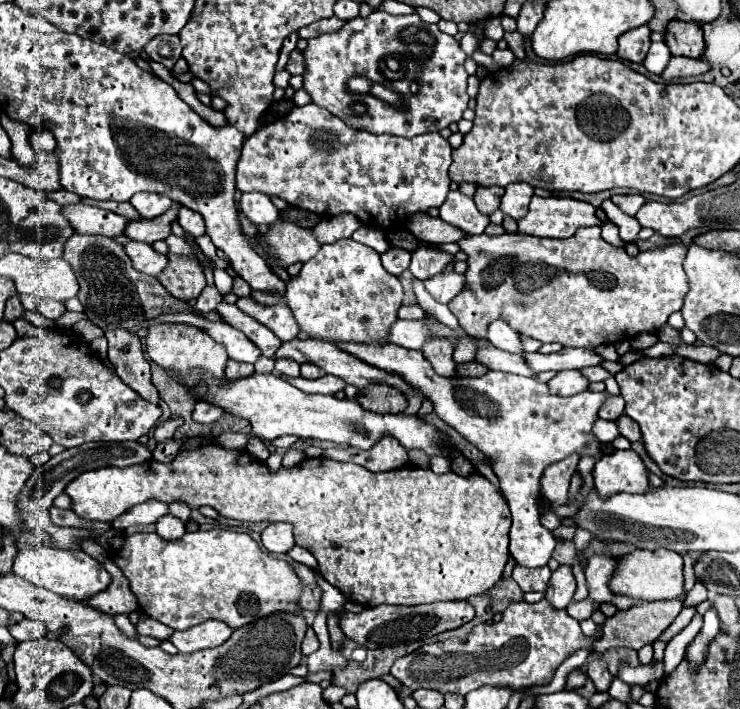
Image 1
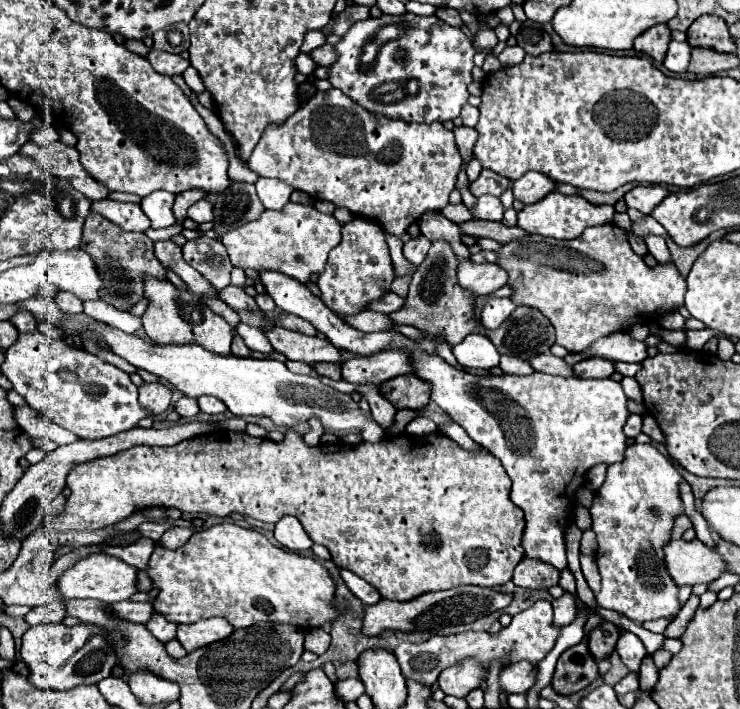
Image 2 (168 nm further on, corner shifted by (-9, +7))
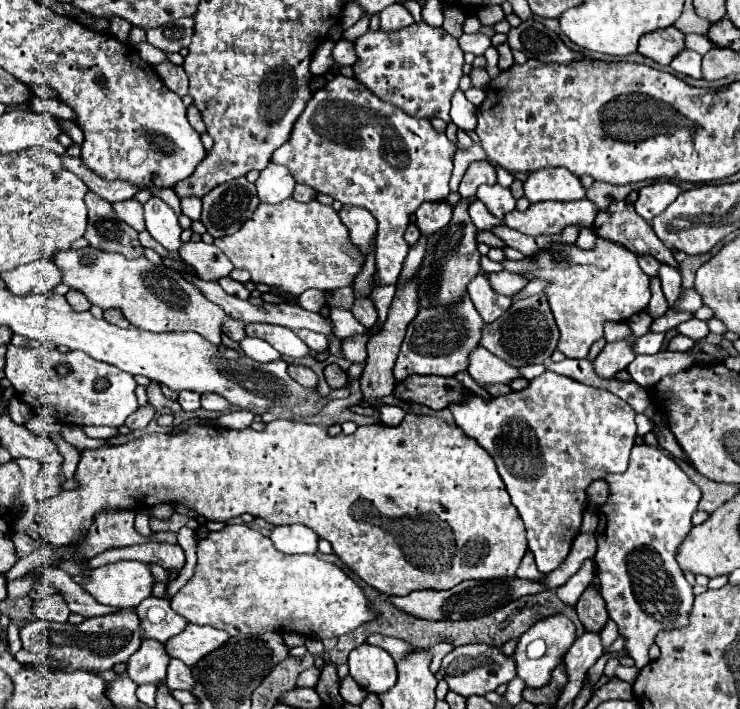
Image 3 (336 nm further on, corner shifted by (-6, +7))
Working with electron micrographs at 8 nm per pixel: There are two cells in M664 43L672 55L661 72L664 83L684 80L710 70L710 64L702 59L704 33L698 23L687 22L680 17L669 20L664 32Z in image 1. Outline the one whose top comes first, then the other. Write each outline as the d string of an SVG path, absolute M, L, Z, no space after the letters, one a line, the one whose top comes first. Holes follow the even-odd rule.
M680 17L666 23L664 43L672 56L702 58L705 49L704 33L700 25Z
M671 56L667 67L661 72L661 79L664 83L668 83L698 76L709 70L710 64L702 58Z

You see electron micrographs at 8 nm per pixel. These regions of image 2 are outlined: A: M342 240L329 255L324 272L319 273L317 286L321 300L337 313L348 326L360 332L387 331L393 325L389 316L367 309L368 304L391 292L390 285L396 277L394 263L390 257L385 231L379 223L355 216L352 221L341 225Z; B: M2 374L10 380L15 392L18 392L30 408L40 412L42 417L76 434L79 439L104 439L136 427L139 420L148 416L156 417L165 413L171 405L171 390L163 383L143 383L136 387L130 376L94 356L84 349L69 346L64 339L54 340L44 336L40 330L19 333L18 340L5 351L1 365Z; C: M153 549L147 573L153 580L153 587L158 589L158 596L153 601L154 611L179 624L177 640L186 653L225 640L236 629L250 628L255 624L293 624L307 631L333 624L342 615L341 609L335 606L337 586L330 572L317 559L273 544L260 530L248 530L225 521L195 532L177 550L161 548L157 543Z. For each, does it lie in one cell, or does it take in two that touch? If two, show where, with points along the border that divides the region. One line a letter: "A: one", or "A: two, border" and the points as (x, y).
A: two, border (366, 309), (355, 314), (339, 315)
B: two, border (139, 388), (137, 400), (149, 415)
C: two, border (179, 624), (192, 623), (198, 619), (218, 616), (223, 617), (235, 630)

